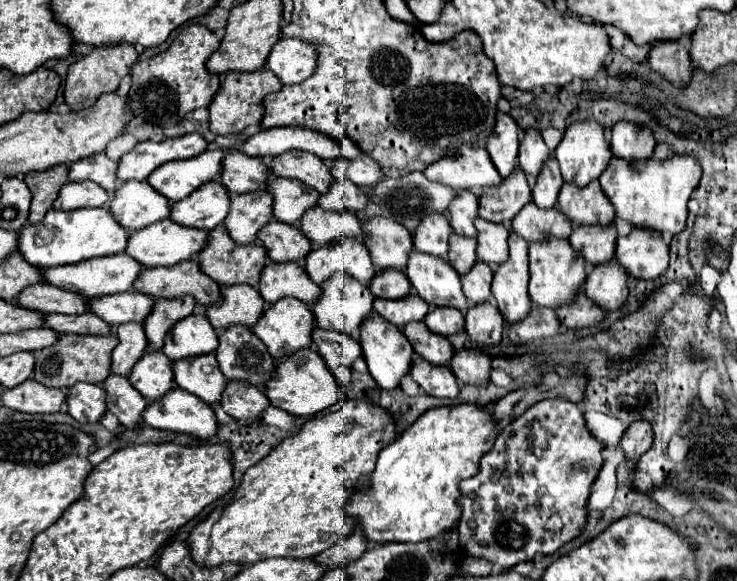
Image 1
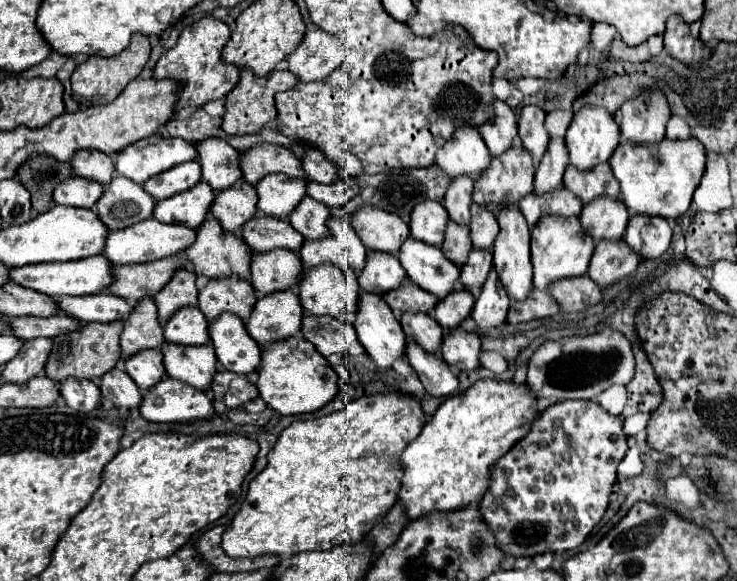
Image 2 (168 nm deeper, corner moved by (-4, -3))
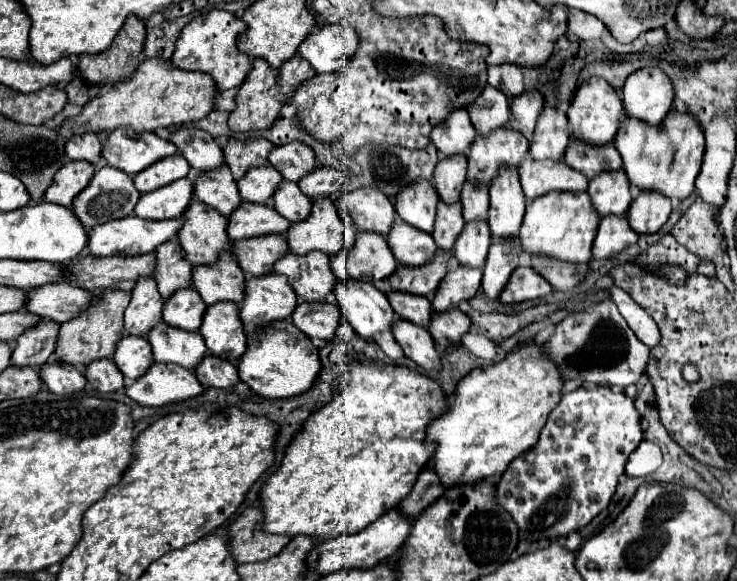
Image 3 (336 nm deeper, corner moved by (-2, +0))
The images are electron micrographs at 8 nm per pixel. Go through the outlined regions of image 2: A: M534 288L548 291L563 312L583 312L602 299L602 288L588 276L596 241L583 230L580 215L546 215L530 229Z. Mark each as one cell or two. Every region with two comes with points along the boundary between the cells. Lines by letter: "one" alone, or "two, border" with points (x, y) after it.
A: two, border (587, 273), (571, 277), (561, 277), (553, 281), (547, 287), (548, 290)

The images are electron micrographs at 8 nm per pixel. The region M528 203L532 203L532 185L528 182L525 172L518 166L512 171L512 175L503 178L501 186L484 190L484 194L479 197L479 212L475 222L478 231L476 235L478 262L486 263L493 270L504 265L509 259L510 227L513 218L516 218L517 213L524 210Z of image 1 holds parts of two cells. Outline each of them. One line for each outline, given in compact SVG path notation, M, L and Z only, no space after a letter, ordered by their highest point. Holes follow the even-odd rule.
M516 166L512 175L503 178L501 186L489 187L479 197L478 216L486 222L511 227L519 211L532 203L532 185L525 172Z
M479 216L475 227L478 231L476 235L478 262L486 263L493 270L504 265L509 259L510 227L486 222Z

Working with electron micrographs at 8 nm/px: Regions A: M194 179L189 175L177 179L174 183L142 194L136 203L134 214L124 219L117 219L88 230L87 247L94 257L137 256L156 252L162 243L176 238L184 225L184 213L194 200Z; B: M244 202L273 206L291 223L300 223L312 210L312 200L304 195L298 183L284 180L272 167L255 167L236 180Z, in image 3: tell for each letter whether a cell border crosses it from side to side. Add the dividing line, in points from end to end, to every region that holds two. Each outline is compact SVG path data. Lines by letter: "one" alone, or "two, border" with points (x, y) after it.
A: two, border (134, 214), (152, 220), (178, 216), (183, 218)
B: two, border (284, 180), (273, 192), (270, 204)

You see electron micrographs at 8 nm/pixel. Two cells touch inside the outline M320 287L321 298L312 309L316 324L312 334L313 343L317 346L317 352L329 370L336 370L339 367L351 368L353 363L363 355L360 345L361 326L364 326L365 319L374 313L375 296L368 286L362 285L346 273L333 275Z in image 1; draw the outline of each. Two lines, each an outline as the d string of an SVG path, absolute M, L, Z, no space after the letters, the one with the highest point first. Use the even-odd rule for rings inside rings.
M346 273L333 275L331 279L328 279L328 282L321 284L320 287L321 298L312 309L316 326L322 330L335 330L338 331L338 334L347 334L350 338L360 342L361 326L364 326L365 319L374 313L375 296L369 287L362 285L357 279Z
M315 326L312 338L317 346L317 352L329 370L336 370L339 367L351 368L363 355L360 342L347 334L338 334L338 331L322 330Z

